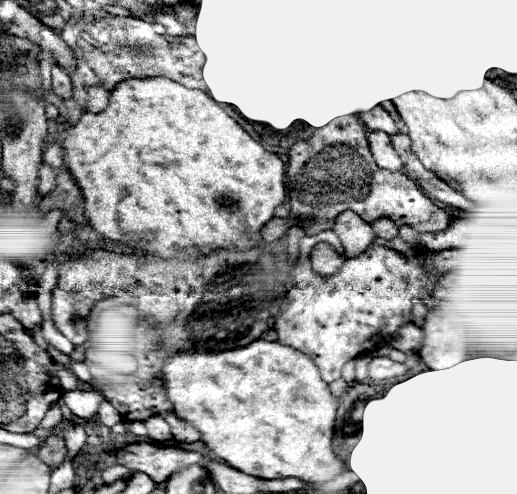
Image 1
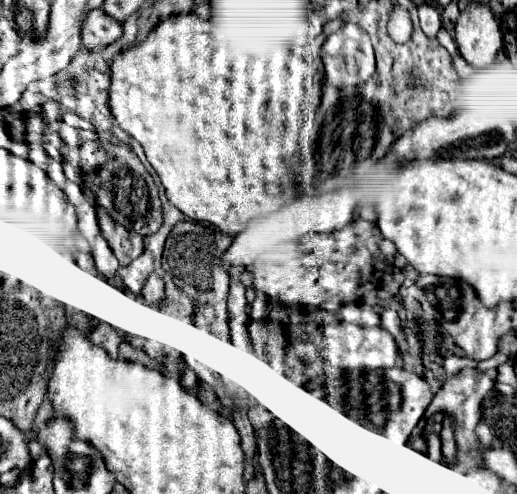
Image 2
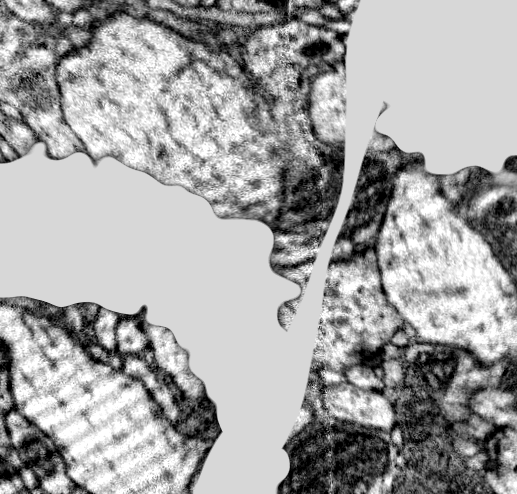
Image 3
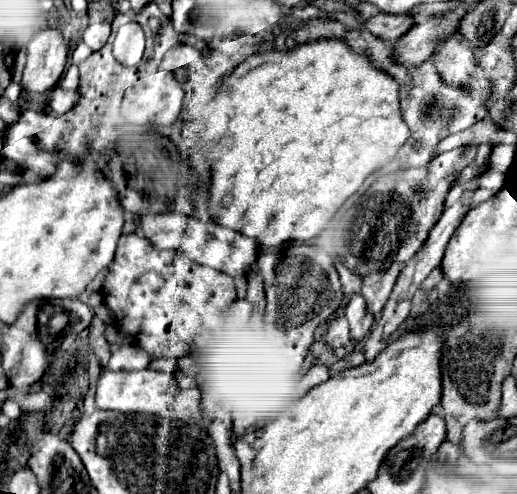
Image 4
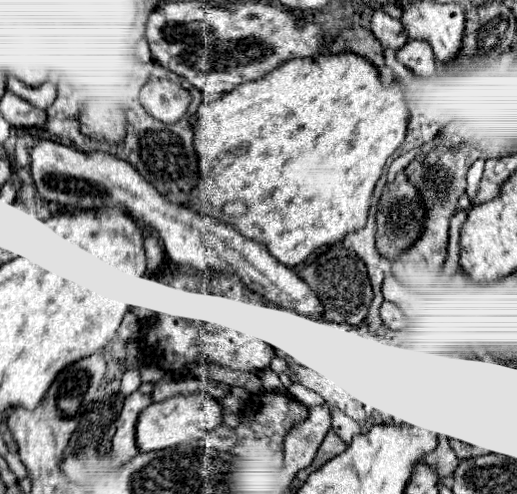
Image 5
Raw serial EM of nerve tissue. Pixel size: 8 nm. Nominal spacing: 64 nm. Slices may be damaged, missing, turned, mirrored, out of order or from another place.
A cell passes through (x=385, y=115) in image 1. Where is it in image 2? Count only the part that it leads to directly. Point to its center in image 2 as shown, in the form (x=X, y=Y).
(x=133, y=276)

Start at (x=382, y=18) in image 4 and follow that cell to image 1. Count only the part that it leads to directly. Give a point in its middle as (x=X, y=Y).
(x=62, y=84)

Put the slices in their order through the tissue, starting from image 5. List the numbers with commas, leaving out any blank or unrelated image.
5, 2, 4, 3, 1

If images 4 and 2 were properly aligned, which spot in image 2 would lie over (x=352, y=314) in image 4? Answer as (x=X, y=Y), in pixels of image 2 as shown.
(x=148, y=276)

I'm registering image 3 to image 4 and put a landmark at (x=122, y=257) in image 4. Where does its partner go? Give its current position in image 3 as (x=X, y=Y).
(x=376, y=288)

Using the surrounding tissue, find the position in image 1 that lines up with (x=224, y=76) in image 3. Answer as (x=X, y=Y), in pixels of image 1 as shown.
(x=119, y=222)

